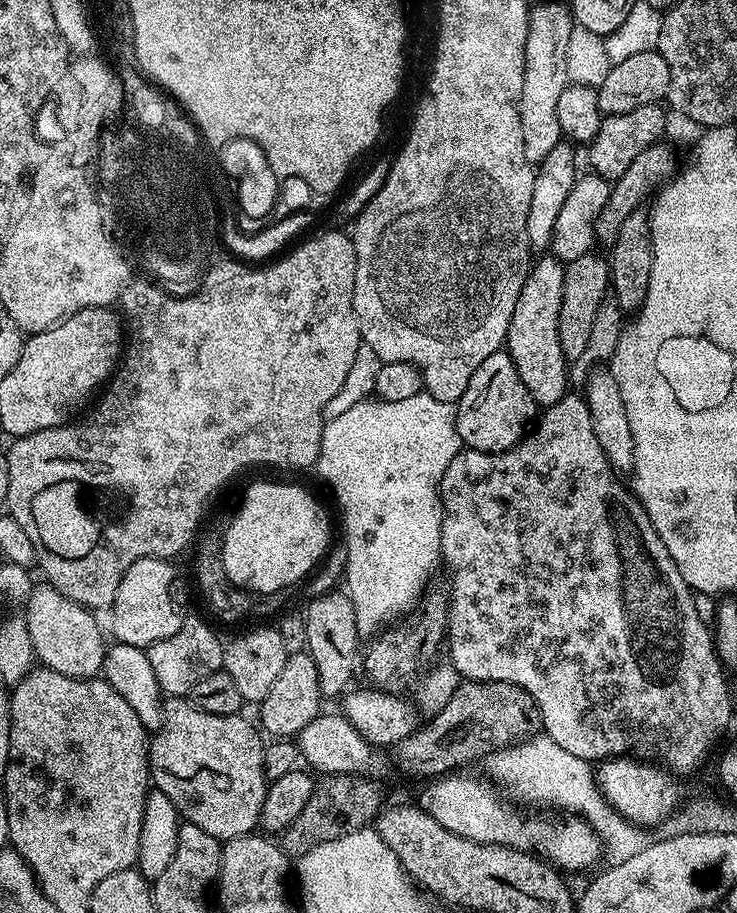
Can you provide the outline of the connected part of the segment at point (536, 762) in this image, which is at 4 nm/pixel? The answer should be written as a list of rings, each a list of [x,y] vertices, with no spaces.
[[[537,734],[508,748],[499,748],[489,753],[483,764],[487,779],[499,785],[513,801],[545,804],[548,808],[565,808],[568,811],[565,813],[575,814],[586,821],[600,836],[609,865],[621,864],[626,862],[626,858],[634,858],[634,854],[638,854],[638,850],[646,850],[650,842],[650,836],[644,833],[647,831],[643,827],[631,824],[606,803],[600,793],[600,785],[596,782],[593,765],[562,750],[562,746],[558,746],[558,742],[554,742],[554,738],[547,734]]]

